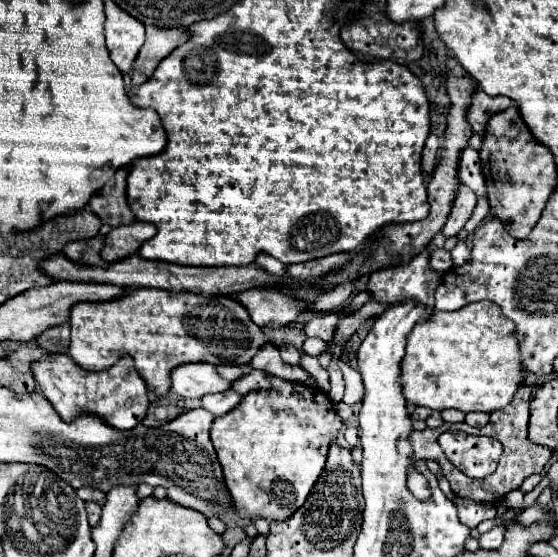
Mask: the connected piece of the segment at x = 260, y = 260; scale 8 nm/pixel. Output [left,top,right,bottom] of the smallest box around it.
[253,254,285,274]

